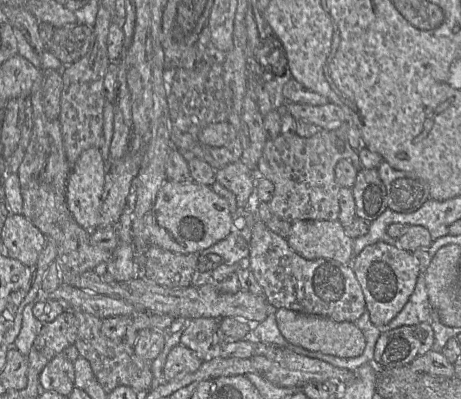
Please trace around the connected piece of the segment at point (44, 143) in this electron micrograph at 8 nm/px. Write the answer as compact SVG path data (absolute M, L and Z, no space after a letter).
M35 83L28 95L32 109L30 141L17 171L23 199L23 215L57 246L57 263L62 283L72 283L86 271L94 271L101 262L107 262L112 252L90 243L90 232L77 224L66 205L66 182L70 166L66 158L59 119L47 118L43 108L42 83Z

